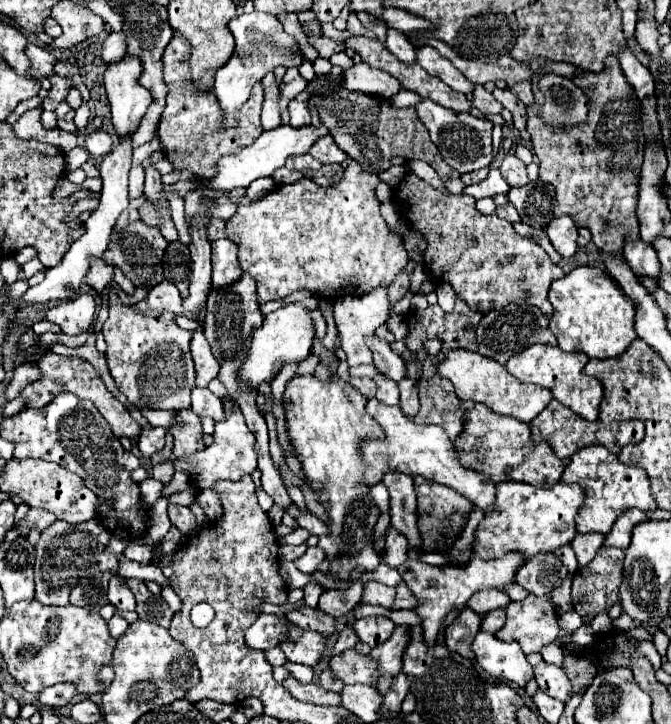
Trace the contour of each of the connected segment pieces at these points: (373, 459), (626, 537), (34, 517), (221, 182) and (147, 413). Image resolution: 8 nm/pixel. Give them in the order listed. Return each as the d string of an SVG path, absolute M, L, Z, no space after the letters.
M375 398L367 402L367 410L383 428L385 438L383 440L363 440L363 444L359 448L359 452L365 460L363 484L373 486L373 484L377 484L377 478L383 478L387 472L405 472L409 476L419 474L419 476L429 478L431 482L453 486L469 502L477 504L481 510L489 510L489 506L495 500L495 482L491 482L489 476L465 470L459 464L457 452L453 450L453 442L447 440L447 434L443 432L443 428L415 424L413 420L403 416L399 406L387 406Z
M631 508L631 510L623 512L623 514L615 520L611 532L605 536L603 546L615 546L615 548L625 550L625 548L629 546L633 526L639 524L639 522L643 522L643 520L647 520L647 516L645 516L645 512L641 512L639 508Z
M31 508L27 513L25 519L15 524L15 528L19 530L21 536L27 536L31 532L31 528L37 528L43 532L43 528L51 526L55 522L55 516L51 516L50 512L43 509Z
M291 124L279 126L275 130L263 132L251 146L245 146L241 152L231 154L231 156L223 156L219 162L219 172L215 178L197 180L197 182L177 182L177 184L173 184L173 188L179 196L185 196L189 190L199 190L199 188L213 188L213 190L227 190L227 192L231 192L233 188L247 188L253 180L263 178L263 176L271 176L277 168L285 166L287 158L307 154L309 148L319 140L319 136L325 136L325 134L327 134L327 128L323 124L301 126L301 128L295 128Z
M143 408L141 414L147 418L147 422L151 426L163 426L163 428L169 428L171 416L173 416L173 412L167 412L167 410L149 410L149 408Z

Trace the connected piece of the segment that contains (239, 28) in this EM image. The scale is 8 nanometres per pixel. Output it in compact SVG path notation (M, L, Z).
M257 10L251 14L241 14L229 22L229 30L235 36L235 52L227 60L227 64L219 68L215 76L215 94L221 108L225 110L225 126L235 126L233 112L237 112L249 100L249 92L253 84L261 82L263 76L267 72L273 72L277 66L285 66L285 68L301 66L305 56L299 44L295 42L295 38L289 36L283 30L283 24L271 14Z

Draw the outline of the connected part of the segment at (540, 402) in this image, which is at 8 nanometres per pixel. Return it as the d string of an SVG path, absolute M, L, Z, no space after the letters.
M451 350L447 354L447 358L439 364L439 374L447 380L453 382L455 392L461 400L473 400L473 402L481 402L487 408L491 408L497 414L507 414L513 416L521 422L531 422L541 410L547 408L547 404L551 402L551 392L547 392L547 388L539 388L533 384L523 384L519 382L515 376L511 376L507 372L505 366L501 366L499 362L481 356L479 352L467 352L467 350Z

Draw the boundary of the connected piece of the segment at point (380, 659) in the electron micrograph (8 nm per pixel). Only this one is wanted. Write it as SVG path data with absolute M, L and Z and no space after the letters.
M401 624L401 626L395 626L395 632L389 636L389 640L373 648L371 656L379 664L379 674L395 676L401 672L403 654L405 654L409 640L411 640L411 626Z

